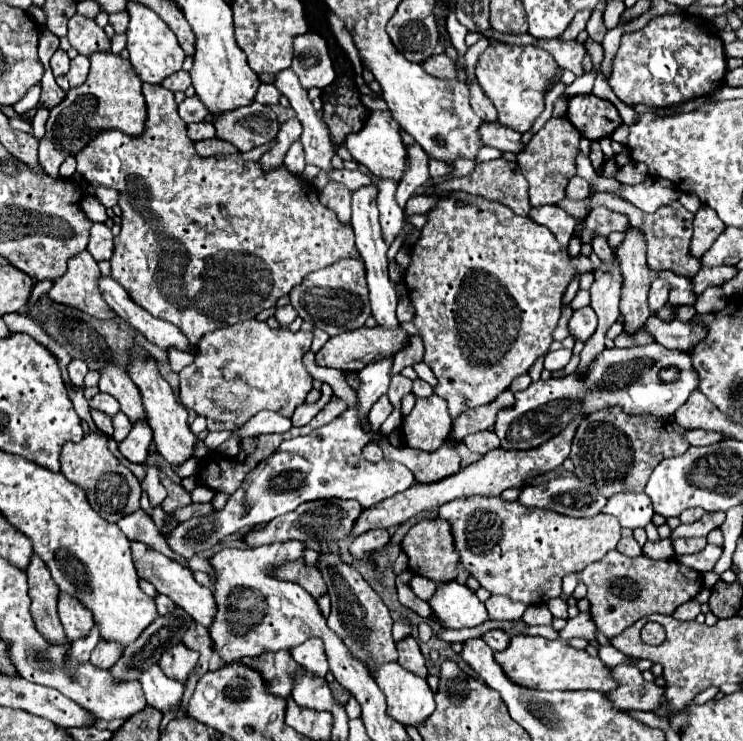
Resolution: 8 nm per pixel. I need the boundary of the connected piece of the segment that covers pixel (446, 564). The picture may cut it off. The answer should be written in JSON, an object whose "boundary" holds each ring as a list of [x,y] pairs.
{"boundary":[[[422,520],[418,524],[414,524],[406,538],[402,540],[402,550],[408,556],[408,564],[410,564],[410,572],[412,574],[420,574],[430,578],[432,582],[446,582],[446,580],[454,580],[456,578],[456,562],[458,562],[458,554],[454,552],[454,540],[450,534],[450,524],[446,520]]]}

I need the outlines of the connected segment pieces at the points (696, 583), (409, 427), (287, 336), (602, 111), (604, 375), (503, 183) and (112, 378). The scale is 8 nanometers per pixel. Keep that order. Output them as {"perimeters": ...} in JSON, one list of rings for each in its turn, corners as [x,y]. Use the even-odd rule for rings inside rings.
{"perimeters":[[[[618,550],[608,552],[580,572],[582,582],[588,584],[592,620],[606,638],[622,634],[628,626],[648,614],[672,614],[680,604],[692,600],[700,592],[702,580],[698,576],[698,572],[676,560],[652,560],[648,556],[628,558]]],[[[432,394],[428,398],[414,398],[416,404],[410,416],[402,420],[400,434],[406,446],[432,452],[440,448],[444,440],[448,440],[448,434],[452,430],[452,418],[446,408],[446,400],[442,400],[440,396]]],[[[246,320],[246,322],[242,322],[242,324],[234,324],[234,326],[228,326],[228,328],[220,328],[220,330],[216,330],[216,332],[210,332],[210,334],[206,334],[206,336],[200,340],[200,344],[198,344],[200,354],[196,356],[194,364],[190,364],[188,368],[184,368],[184,370],[180,372],[180,400],[182,400],[182,404],[184,404],[188,410],[194,410],[198,416],[204,416],[204,418],[208,420],[208,430],[236,430],[236,428],[240,428],[244,422],[248,422],[254,414],[258,414],[260,410],[274,410],[274,412],[278,412],[278,414],[290,418],[292,412],[294,412],[294,408],[304,402],[306,394],[308,394],[310,388],[312,388],[312,376],[310,376],[310,374],[306,372],[306,368],[302,366],[302,356],[304,356],[304,352],[310,348],[310,342],[312,342],[312,332],[302,332],[302,330],[290,332],[288,328],[270,328],[266,322],[258,322],[258,320]]],[[[578,94],[568,98],[566,118],[588,140],[600,140],[610,136],[618,124],[622,124],[618,110],[612,102],[594,94]]],[[[658,342],[636,346],[636,348],[606,348],[594,358],[594,364],[588,368],[586,376],[578,376],[578,372],[572,372],[564,378],[550,378],[550,380],[538,380],[532,382],[526,390],[516,392],[516,402],[512,408],[504,408],[498,412],[498,420],[494,424],[494,432],[498,434],[502,448],[506,450],[530,450],[542,446],[546,440],[554,438],[574,416],[590,416],[598,410],[622,406],[626,414],[652,414],[660,418],[670,418],[692,394],[692,390],[698,388],[698,374],[692,370],[690,356],[680,350],[668,350]]],[[[496,158],[496,160],[490,160],[490,162],[476,164],[476,168],[474,168],[472,174],[462,176],[462,178],[450,178],[450,180],[444,180],[440,184],[432,184],[432,188],[434,190],[444,190],[444,192],[464,190],[464,192],[470,192],[474,196],[484,196],[486,200],[498,200],[498,202],[510,206],[520,216],[528,216],[530,210],[532,210],[532,204],[528,200],[526,178],[522,176],[522,172],[520,172],[520,168],[518,168],[516,162],[508,162],[504,158]]],[[[108,364],[100,370],[98,388],[100,392],[106,392],[120,402],[122,412],[130,418],[130,422],[146,418],[144,408],[142,408],[142,398],[140,398],[136,384],[130,380],[126,370],[122,370],[118,364]]]]}

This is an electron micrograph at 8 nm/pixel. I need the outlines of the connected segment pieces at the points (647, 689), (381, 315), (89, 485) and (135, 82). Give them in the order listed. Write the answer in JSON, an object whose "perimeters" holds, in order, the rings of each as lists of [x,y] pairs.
{"perimeters":[[[[620,664],[612,668],[612,676],[618,682],[614,692],[608,692],[606,698],[620,710],[644,710],[654,712],[664,702],[662,688],[644,682],[640,670],[630,664]]],[[[374,184],[362,186],[362,188],[358,188],[358,192],[352,192],[352,226],[354,226],[354,234],[356,234],[356,248],[362,254],[362,260],[366,264],[366,280],[368,280],[368,290],[370,290],[372,316],[376,318],[378,326],[382,326],[382,328],[398,328],[400,326],[400,322],[396,318],[398,296],[388,278],[388,260],[386,260],[388,246],[382,242],[382,234],[380,234],[376,196],[378,196],[378,190]]],[[[90,432],[84,436],[84,440],[80,442],[70,442],[64,444],[62,454],[60,454],[60,464],[62,464],[62,474],[78,484],[80,488],[84,488],[90,506],[106,520],[118,520],[120,516],[132,514],[140,508],[140,482],[138,478],[120,464],[120,460],[110,452],[108,448],[110,436],[106,436],[104,432]]],[[[96,52],[90,56],[90,62],[92,66],[88,80],[78,88],[70,88],[66,92],[66,98],[50,110],[46,134],[40,138],[40,164],[48,176],[58,178],[58,168],[62,160],[66,160],[66,156],[76,156],[84,148],[84,144],[92,140],[92,136],[98,136],[104,130],[120,130],[132,138],[138,138],[140,132],[146,128],[146,100],[142,96],[142,82],[136,76],[130,60],[124,60],[112,52]]]]}

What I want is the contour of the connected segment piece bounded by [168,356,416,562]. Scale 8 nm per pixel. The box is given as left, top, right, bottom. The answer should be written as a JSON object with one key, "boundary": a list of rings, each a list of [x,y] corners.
{"boundary":[[[386,356],[386,360],[378,360],[378,364],[368,364],[360,370],[360,388],[358,394],[358,410],[344,410],[338,418],[334,418],[330,424],[318,428],[316,432],[308,436],[296,436],[290,440],[284,440],[278,446],[278,452],[274,456],[268,456],[262,460],[242,482],[242,486],[228,498],[226,506],[218,512],[212,512],[202,518],[192,518],[186,522],[180,522],[172,536],[168,538],[170,548],[178,556],[180,562],[192,558],[200,550],[208,550],[216,542],[220,542],[224,536],[234,534],[238,530],[252,530],[256,526],[268,524],[276,516],[288,514],[296,510],[302,502],[310,500],[358,500],[364,508],[376,506],[380,500],[386,500],[398,492],[404,492],[410,488],[416,478],[414,474],[398,464],[380,460],[378,464],[372,464],[362,458],[362,446],[370,442],[368,434],[362,430],[360,420],[370,412],[370,406],[378,400],[378,396],[386,394],[390,384],[390,372],[392,372],[394,356]]]}

